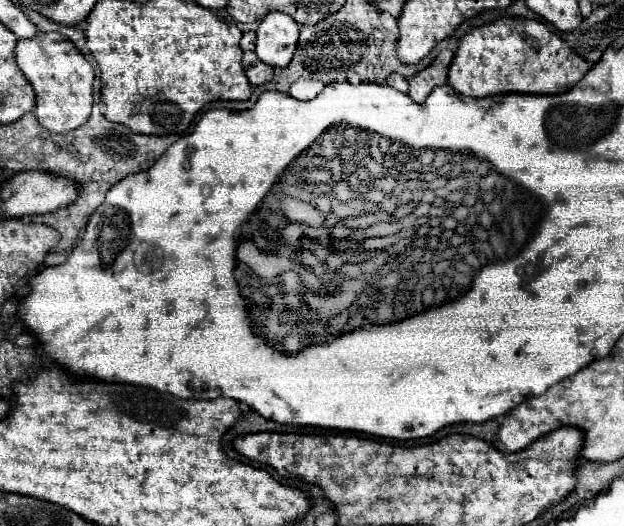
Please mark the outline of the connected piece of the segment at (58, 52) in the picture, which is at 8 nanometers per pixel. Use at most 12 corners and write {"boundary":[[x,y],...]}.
{"boundary":[[61,33],[17,43],[37,121],[69,133],[91,115],[93,67]]}

